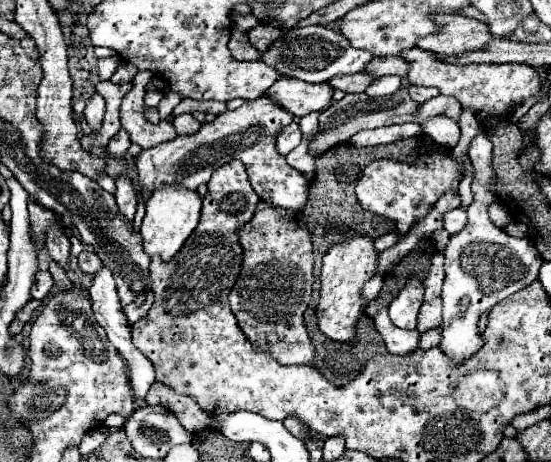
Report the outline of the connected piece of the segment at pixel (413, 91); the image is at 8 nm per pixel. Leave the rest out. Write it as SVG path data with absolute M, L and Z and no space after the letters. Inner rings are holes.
M410 85L408 87L408 93L410 93L410 97L416 101L416 103L426 103L428 99L432 99L432 97L436 97L440 91L438 89L434 89L434 87L416 87L416 85Z

